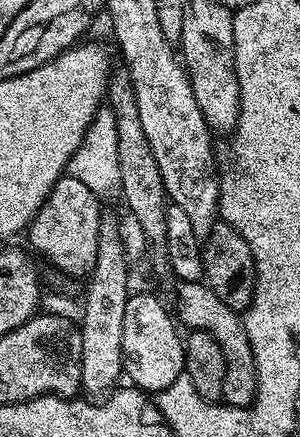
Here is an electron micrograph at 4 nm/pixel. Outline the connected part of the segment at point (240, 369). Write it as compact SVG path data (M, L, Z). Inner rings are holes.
M206 282L179 283L177 289L179 296L175 299L174 310L177 312L178 322L193 331L213 333L213 337L217 337L217 345L221 345L225 353L225 389L222 402L229 406L250 407L257 393L257 369L253 361L253 345L249 345L240 312L229 309L229 305L225 305L225 301L221 301L221 297L217 297L217 293L213 293Z

